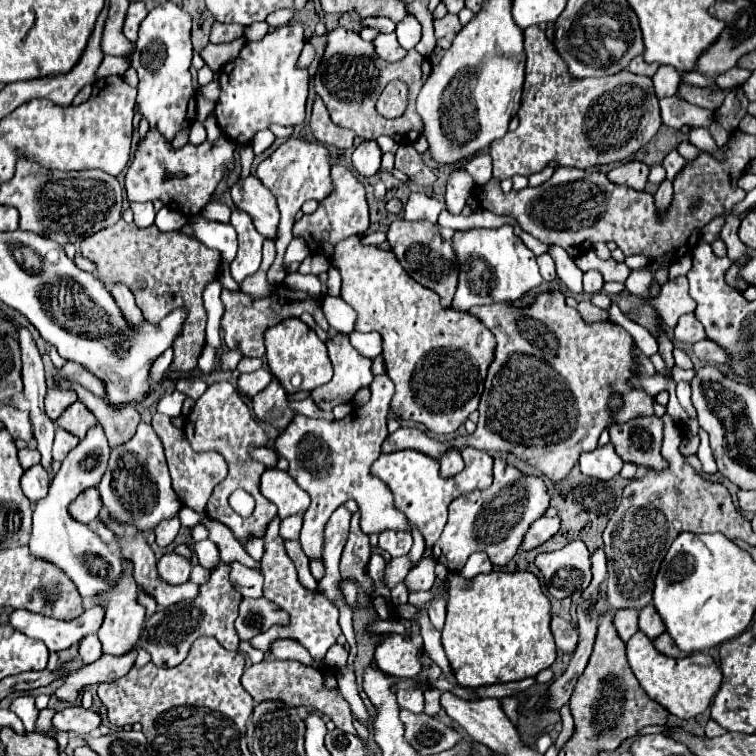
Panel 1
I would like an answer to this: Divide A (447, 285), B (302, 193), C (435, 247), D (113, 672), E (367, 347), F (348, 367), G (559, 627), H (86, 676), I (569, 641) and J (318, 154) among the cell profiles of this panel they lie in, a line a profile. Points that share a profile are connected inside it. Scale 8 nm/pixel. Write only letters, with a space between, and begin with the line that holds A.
A C
B J
D H
E
F
G I

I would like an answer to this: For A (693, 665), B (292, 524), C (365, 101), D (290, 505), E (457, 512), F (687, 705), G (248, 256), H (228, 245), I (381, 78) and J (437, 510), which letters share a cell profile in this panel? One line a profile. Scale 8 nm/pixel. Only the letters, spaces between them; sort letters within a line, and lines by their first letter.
A F
B
C I
D
E
G
H
J

